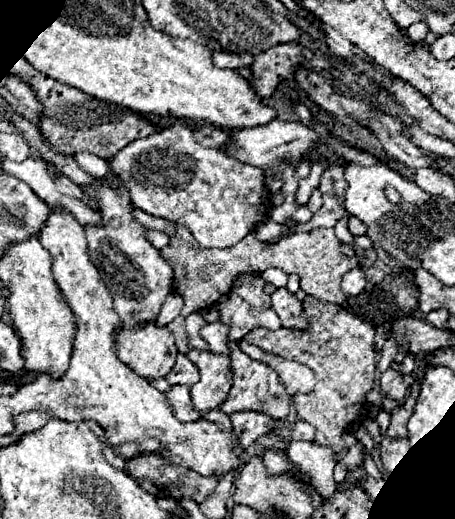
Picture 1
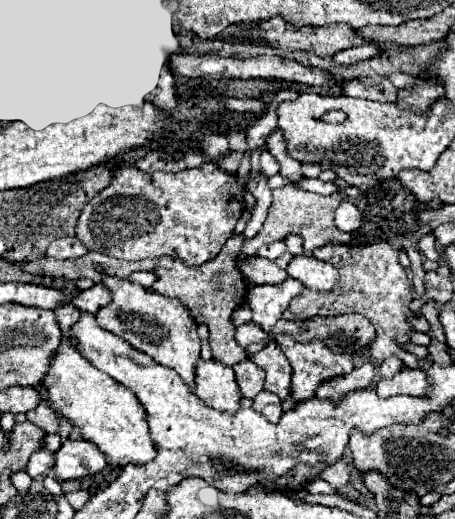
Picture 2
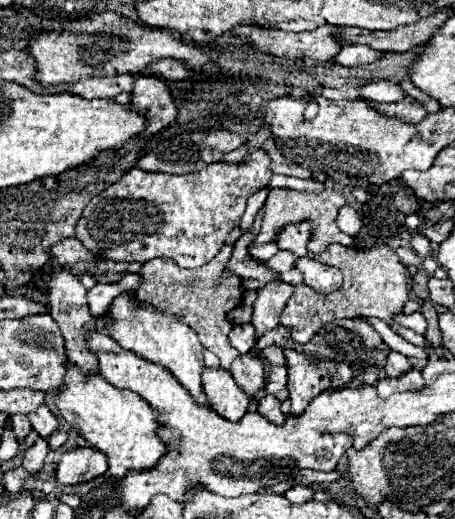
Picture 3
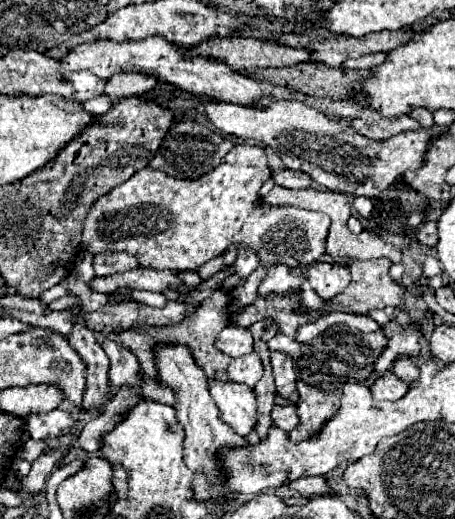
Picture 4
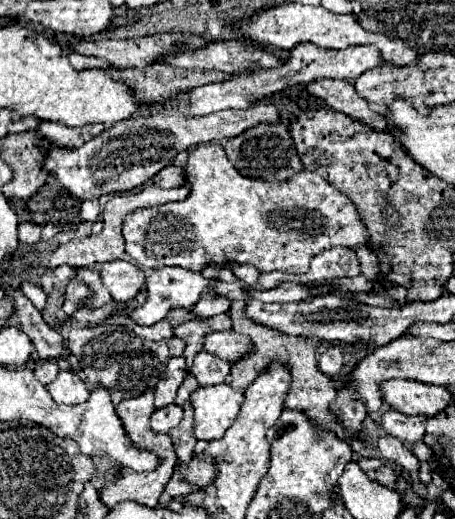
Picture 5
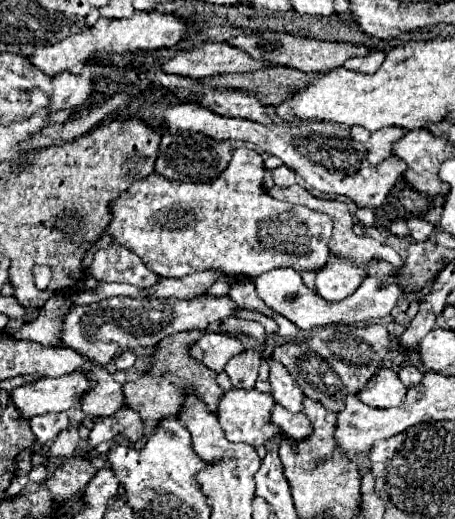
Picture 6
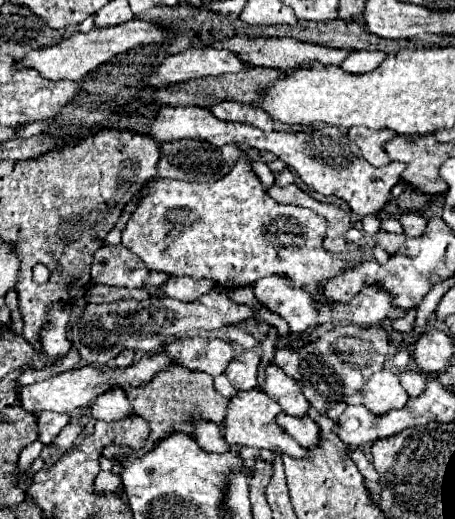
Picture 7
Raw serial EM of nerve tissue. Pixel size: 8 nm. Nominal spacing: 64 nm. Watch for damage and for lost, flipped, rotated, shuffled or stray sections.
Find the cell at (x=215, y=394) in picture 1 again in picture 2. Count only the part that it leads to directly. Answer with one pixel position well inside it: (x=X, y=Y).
(x=279, y=373)

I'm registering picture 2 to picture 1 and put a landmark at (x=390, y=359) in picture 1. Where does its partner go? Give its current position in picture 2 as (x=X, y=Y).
(x=418, y=260)

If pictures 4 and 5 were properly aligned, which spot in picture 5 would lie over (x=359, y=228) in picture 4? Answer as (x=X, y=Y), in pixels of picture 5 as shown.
(x=95, y=228)

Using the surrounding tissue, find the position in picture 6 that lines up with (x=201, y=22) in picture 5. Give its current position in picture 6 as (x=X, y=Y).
(x=253, y=22)

